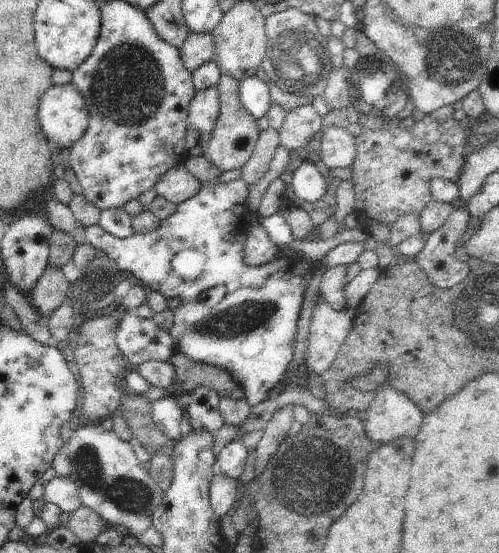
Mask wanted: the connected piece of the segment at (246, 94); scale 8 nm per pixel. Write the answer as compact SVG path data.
M259 74L239 81L239 95L243 107L255 119L265 116L272 105L269 97L269 84Z

